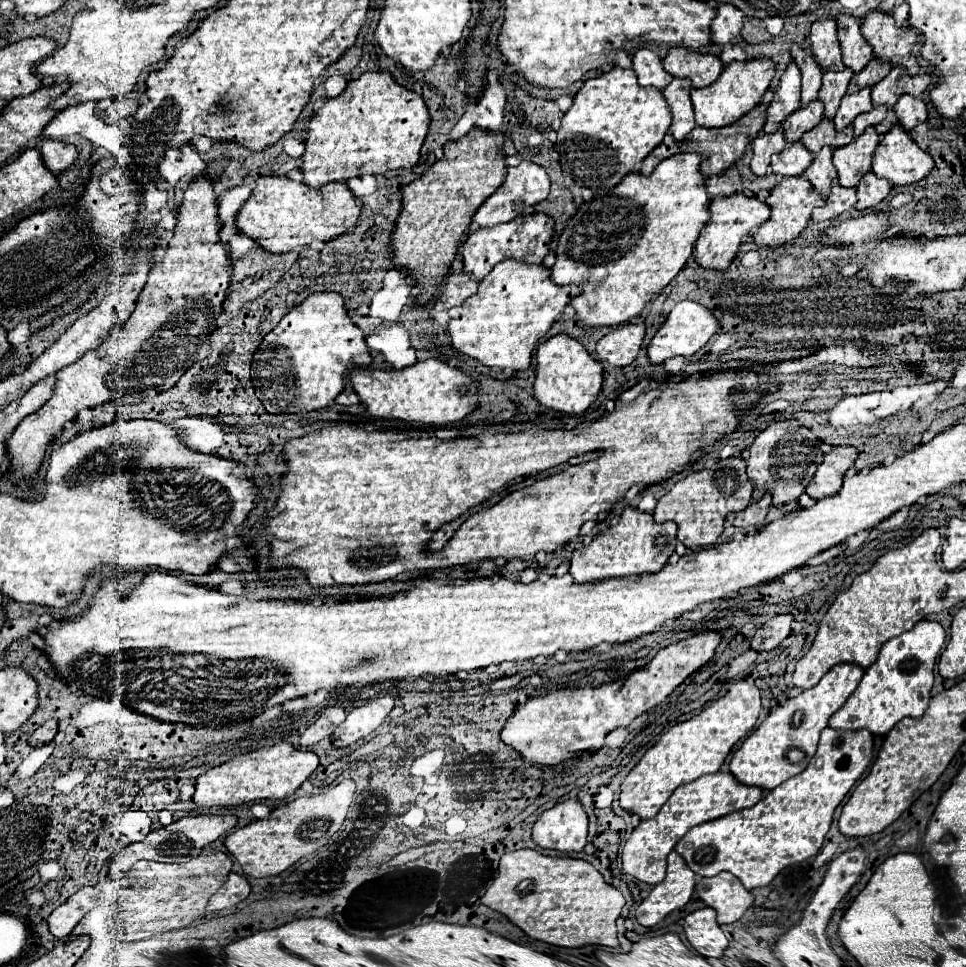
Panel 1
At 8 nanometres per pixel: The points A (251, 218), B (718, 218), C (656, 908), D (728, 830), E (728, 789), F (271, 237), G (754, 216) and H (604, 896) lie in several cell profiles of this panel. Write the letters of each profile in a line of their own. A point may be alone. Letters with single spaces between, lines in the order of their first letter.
A F
B G
C
D
E
H

